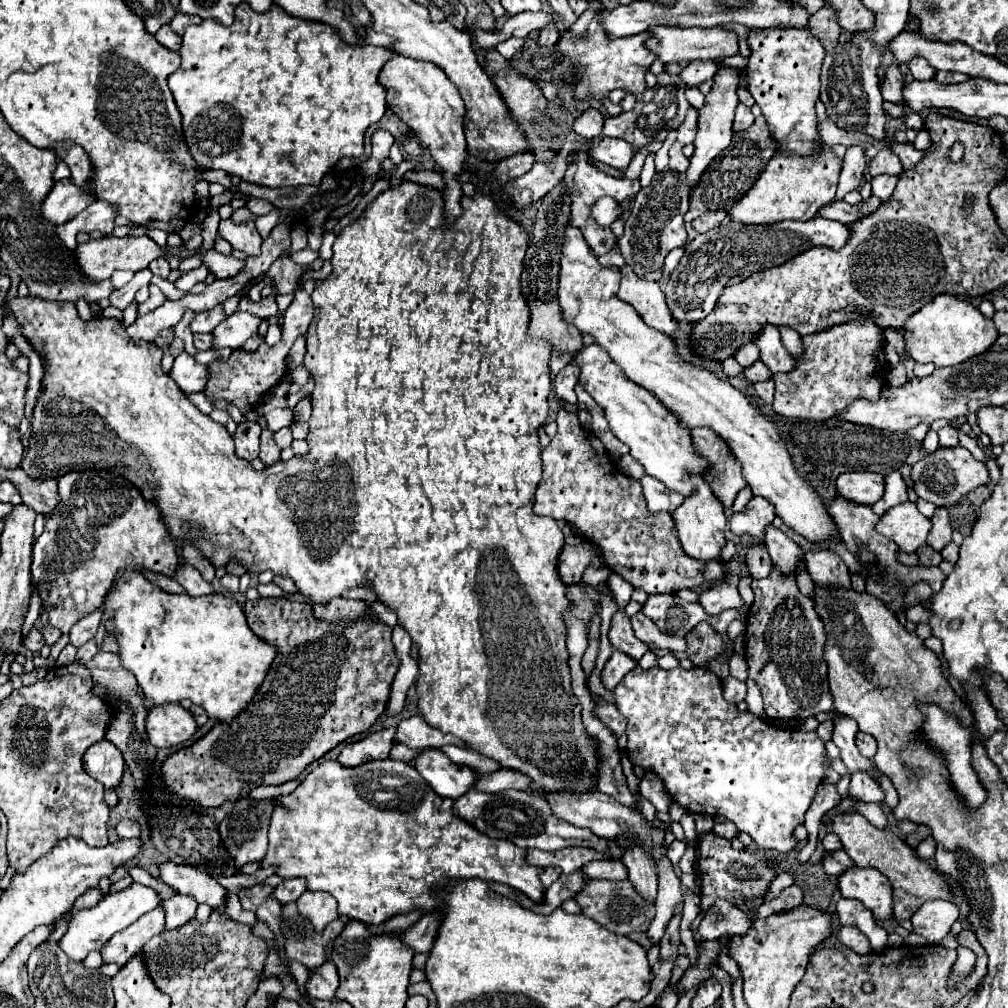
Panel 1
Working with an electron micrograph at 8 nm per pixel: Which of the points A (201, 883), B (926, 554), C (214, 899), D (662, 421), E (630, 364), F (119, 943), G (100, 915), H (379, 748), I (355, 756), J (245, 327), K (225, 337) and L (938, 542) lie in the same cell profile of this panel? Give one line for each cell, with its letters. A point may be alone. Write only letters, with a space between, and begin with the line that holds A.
A C
B
D
E
F
G
H I
J K
L

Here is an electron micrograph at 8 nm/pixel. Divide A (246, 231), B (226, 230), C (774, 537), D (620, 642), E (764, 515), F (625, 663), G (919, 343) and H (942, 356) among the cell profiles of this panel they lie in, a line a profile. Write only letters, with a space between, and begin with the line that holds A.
A B
C
D
E
F
G H

